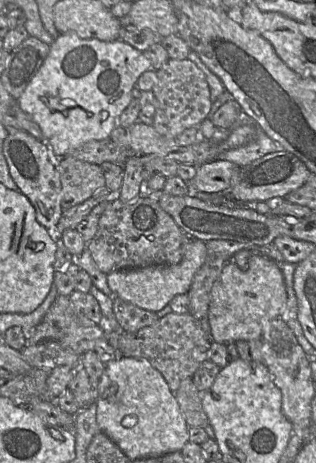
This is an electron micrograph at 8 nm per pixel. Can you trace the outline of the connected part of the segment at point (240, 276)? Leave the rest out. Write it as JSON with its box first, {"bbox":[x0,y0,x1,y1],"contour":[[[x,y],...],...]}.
{"bbox":[209,255,286,345],"contour":[[[255,255],[246,266],[229,261],[210,293],[209,324],[212,340],[228,345],[238,340],[261,339],[264,323],[279,318],[286,303],[284,276],[274,260]]]}

